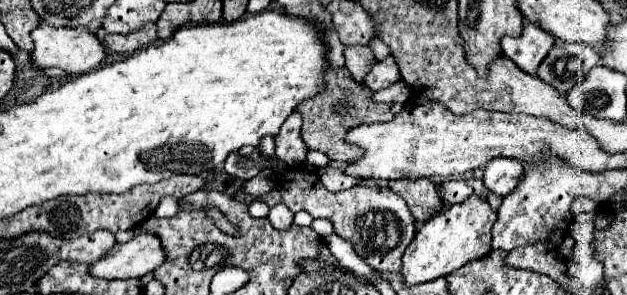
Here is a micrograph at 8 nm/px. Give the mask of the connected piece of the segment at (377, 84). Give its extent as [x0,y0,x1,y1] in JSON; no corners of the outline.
[365,56,401,90]

